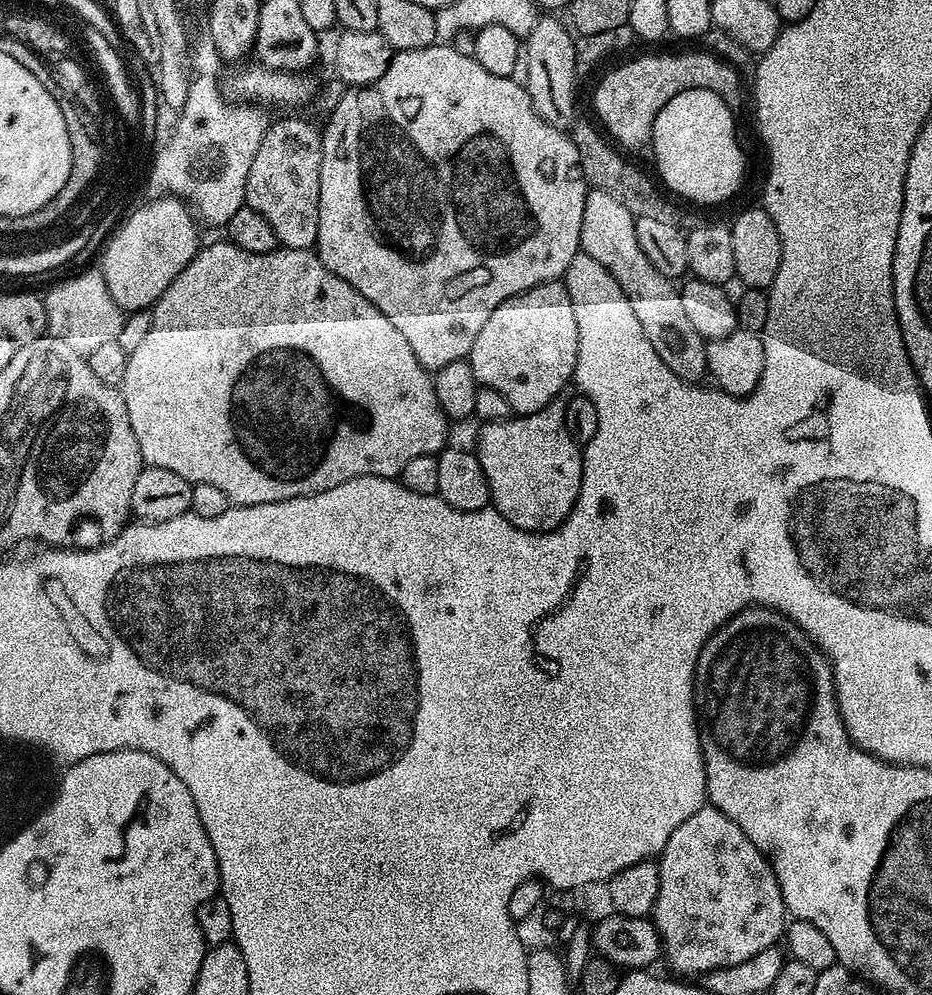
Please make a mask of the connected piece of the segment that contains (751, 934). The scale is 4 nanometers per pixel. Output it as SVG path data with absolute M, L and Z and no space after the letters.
M705 806L690 814L690 818L686 818L686 822L670 834L670 842L666 842L658 863L658 902L652 907L650 919L660 935L663 959L668 959L674 971L685 972L688 978L696 978L710 970L738 966L738 962L754 958L758 950L773 947L776 939L785 935L784 899L768 857L717 808Z

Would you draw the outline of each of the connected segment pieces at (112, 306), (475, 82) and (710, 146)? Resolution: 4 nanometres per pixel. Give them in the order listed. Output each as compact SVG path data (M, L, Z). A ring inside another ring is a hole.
M80 270L69 280L56 284L43 297L46 318L48 319L47 335L66 342L73 350L78 350L86 358L90 350L102 346L105 342L114 342L124 325L124 316L120 307L110 298L110 290L104 281L103 271L88 272Z
M437 42L422 50L396 52L392 57L390 66L386 66L386 74L382 74L382 78L378 78L373 84L352 86L345 91L348 93L337 102L336 109L328 116L328 125L323 125L322 128L322 174L320 175L320 205L318 206L318 238L314 251L326 266L326 270L330 270L334 274L338 274L338 278L350 282L350 286L354 286L354 290L358 290L358 294L362 294L374 306L378 306L378 310L382 310L382 314L386 314L386 318L390 318L390 323L401 332L402 338L406 338L406 342L410 342L410 350L414 350L414 358L418 358L420 365L429 370L450 366L450 362L465 359L474 346L474 338L478 338L478 330L482 330L482 326L486 326L486 318L490 318L490 314L494 314L494 310L498 310L498 306L502 306L502 302L530 290L536 284L556 282L563 277L564 271L570 266L570 262L574 262L574 258L580 252L582 210L584 209L586 195L586 181L580 170L580 155L571 135L567 131L556 128L553 124L547 124L537 114L525 85L515 84L511 76L498 77L497 74L490 74L489 70L484 70L479 65L472 54L467 51L466 53L459 52L458 49L452 47L456 46L448 42Z
M682 90L662 106L658 118L654 118L651 155L656 156L656 168L669 193L677 192L672 194L685 196L696 204L720 204L739 190L744 180L744 152L736 141L736 120L732 116L733 109L710 90Z

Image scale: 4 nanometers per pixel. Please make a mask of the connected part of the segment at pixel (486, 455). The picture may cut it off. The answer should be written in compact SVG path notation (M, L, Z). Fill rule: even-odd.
M557 398L529 416L513 415L507 420L484 424L474 445L478 462L488 479L491 507L500 512L506 522L523 532L553 532L559 528L576 505L580 493L584 458L581 445L574 443L570 438L570 430L566 430L564 406L565 401Z

